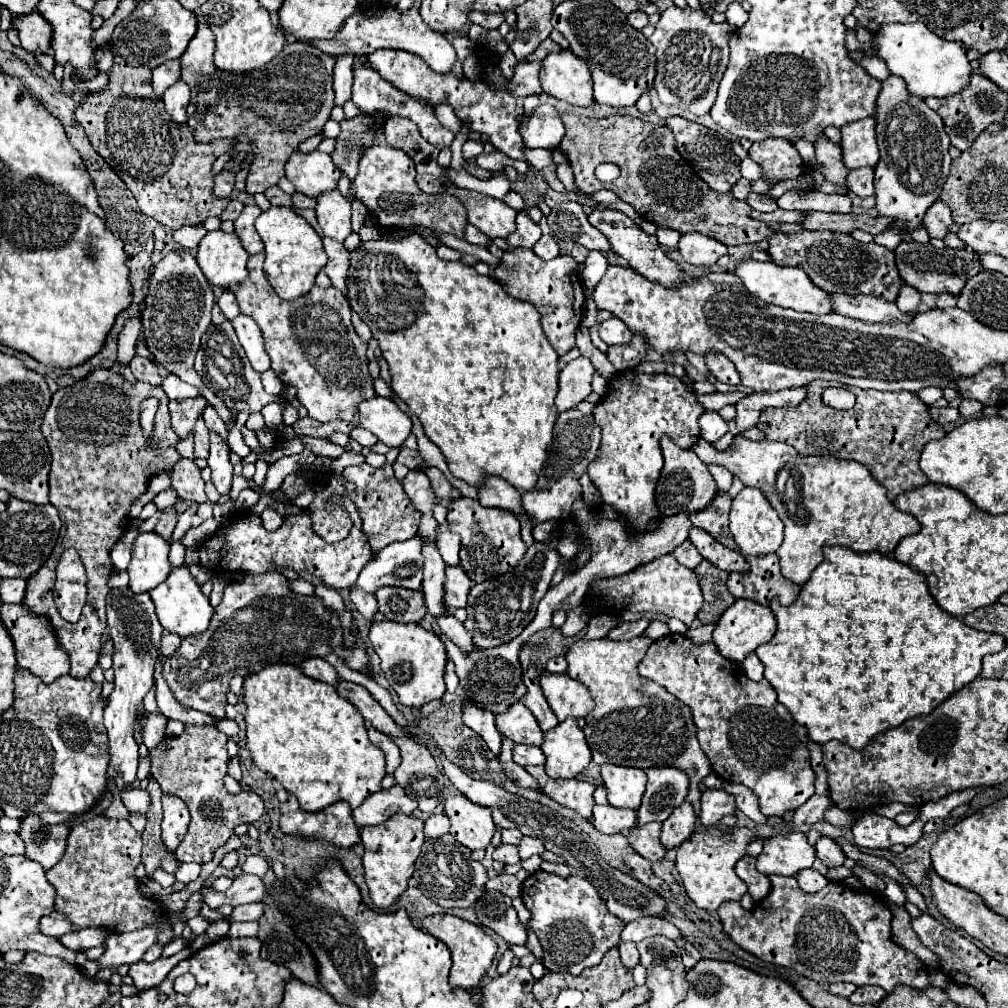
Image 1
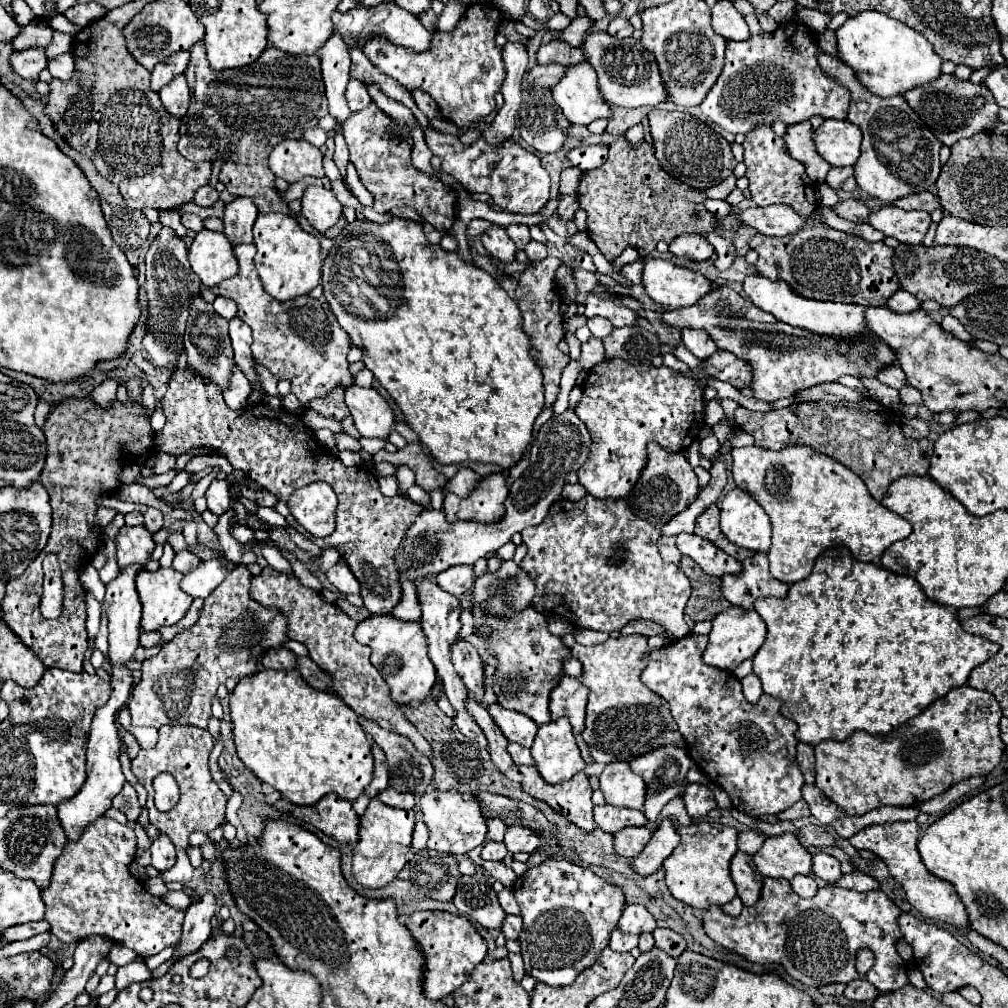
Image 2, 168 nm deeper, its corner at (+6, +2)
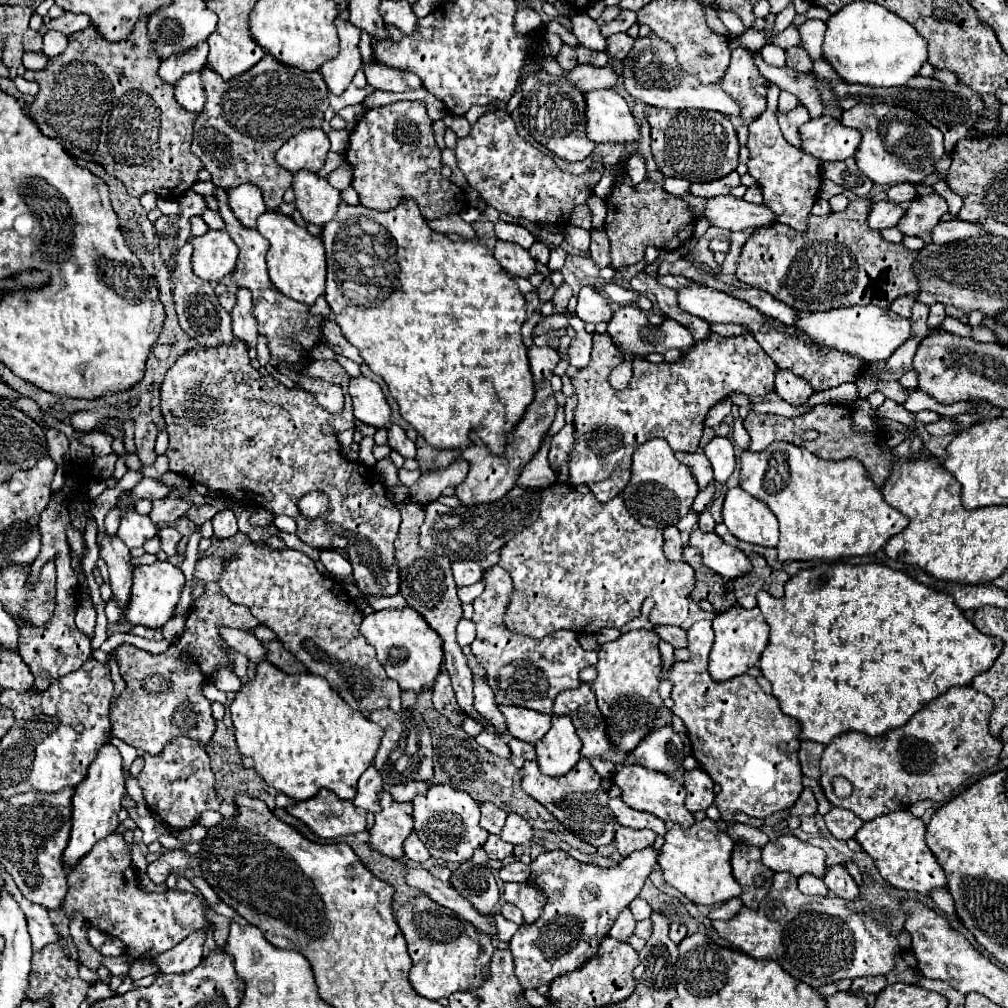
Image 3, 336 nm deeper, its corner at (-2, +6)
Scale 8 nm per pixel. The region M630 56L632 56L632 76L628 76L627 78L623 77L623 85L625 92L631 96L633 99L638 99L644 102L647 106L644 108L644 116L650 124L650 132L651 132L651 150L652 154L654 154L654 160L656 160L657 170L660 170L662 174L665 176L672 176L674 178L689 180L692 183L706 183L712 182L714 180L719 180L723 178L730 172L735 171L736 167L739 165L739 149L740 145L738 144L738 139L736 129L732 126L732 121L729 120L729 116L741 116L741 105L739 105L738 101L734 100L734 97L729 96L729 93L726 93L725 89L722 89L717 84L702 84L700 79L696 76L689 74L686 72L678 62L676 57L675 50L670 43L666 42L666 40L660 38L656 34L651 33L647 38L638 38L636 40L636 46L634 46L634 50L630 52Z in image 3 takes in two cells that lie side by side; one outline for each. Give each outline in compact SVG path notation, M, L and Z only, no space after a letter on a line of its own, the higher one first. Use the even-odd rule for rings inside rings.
M651 33L647 38L638 38L632 56L632 76L623 77L625 92L633 99L646 105L667 110L710 110L727 117L741 116L741 105L725 89L717 84L702 84L696 76L686 72L678 62L675 50L670 43Z
M647 105L644 116L650 124L651 150L657 170L665 176L706 183L723 178L739 165L736 129L729 117L710 110L667 110Z

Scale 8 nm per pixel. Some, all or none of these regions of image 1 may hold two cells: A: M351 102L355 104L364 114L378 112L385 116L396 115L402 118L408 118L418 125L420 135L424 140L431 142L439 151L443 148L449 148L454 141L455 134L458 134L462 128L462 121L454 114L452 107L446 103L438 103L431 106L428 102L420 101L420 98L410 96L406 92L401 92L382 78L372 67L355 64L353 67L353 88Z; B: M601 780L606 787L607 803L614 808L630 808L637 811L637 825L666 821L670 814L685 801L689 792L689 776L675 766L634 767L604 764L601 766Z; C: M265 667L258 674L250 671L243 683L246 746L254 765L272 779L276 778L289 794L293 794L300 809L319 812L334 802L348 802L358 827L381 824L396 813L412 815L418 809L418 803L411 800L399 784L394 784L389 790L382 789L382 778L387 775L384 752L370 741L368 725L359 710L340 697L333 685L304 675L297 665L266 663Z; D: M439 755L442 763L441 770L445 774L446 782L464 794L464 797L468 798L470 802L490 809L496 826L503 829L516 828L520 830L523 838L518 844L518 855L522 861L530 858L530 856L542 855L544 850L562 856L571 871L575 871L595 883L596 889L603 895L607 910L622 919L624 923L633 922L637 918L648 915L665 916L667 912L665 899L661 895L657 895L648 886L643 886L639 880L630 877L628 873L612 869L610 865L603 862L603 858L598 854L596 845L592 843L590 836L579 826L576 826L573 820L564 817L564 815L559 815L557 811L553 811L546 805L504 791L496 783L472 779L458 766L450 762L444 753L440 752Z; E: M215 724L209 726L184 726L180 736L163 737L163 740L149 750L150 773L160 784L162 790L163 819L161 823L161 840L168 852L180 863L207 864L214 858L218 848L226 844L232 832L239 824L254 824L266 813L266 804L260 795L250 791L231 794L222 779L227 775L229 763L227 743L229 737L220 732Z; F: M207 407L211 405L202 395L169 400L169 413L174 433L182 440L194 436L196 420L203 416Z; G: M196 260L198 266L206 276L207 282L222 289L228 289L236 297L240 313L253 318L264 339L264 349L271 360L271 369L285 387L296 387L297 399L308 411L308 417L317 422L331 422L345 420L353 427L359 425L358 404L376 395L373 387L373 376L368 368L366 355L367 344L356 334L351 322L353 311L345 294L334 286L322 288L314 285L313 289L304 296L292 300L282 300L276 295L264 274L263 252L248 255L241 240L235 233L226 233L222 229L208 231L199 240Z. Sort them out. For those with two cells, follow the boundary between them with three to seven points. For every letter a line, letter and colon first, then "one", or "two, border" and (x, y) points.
A: two, border (433, 107), (435, 117), (454, 135)
B: two, border (645, 769), (646, 785), (637, 810)
C: two, border (382, 790), (376, 791), (353, 809)
D: two, border (523, 836), (532, 835), (545, 849)
E: two, border (163, 794), (177, 795), (183, 801), (189, 814), (186, 833), (173, 854)
F: one
G: two, border (249, 255), (246, 263), (247, 276), (240, 282), (233, 282), (227, 288)

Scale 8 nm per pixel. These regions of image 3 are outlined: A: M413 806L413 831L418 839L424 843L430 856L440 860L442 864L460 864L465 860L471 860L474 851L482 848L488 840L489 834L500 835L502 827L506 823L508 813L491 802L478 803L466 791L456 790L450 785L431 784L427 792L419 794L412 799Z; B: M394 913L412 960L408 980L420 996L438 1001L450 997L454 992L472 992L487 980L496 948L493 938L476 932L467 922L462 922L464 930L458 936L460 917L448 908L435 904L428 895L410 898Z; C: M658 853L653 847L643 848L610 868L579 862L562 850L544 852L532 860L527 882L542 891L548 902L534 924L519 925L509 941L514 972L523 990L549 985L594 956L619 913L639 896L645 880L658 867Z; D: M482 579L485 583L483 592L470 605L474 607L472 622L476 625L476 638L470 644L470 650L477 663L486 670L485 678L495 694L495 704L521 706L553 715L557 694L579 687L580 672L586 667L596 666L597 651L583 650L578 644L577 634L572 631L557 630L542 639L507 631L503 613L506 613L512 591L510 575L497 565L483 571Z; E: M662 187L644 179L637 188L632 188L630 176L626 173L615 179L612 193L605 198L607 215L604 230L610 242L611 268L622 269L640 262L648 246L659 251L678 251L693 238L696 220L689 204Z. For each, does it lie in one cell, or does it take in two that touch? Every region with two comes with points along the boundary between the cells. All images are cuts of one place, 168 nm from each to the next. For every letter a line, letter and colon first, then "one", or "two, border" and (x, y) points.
A: two, border (479, 803), (480, 816), (478, 822), (489, 833)
B: one
C: one
D: one
E: one

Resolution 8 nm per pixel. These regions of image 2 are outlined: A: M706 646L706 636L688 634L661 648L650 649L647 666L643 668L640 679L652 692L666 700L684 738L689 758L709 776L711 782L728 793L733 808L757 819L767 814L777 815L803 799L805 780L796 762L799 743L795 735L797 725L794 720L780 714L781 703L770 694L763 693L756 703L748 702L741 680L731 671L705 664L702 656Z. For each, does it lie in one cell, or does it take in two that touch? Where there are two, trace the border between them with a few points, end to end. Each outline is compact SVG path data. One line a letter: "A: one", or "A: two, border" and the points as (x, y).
A: one

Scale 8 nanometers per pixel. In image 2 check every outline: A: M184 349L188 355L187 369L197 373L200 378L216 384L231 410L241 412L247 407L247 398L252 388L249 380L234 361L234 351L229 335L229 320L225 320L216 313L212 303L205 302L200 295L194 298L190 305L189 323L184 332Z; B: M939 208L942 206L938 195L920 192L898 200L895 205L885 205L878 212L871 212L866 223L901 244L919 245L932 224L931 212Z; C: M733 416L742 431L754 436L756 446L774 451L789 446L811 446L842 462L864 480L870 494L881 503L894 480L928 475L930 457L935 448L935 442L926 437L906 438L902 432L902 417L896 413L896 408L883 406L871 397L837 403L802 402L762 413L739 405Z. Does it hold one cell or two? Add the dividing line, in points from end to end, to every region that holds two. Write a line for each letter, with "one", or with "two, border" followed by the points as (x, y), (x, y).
A: two, border (235, 365), (231, 369), (229, 385), (222, 393)
B: two, border (895, 206), (907, 210), (921, 209), (930, 214)
C: one

